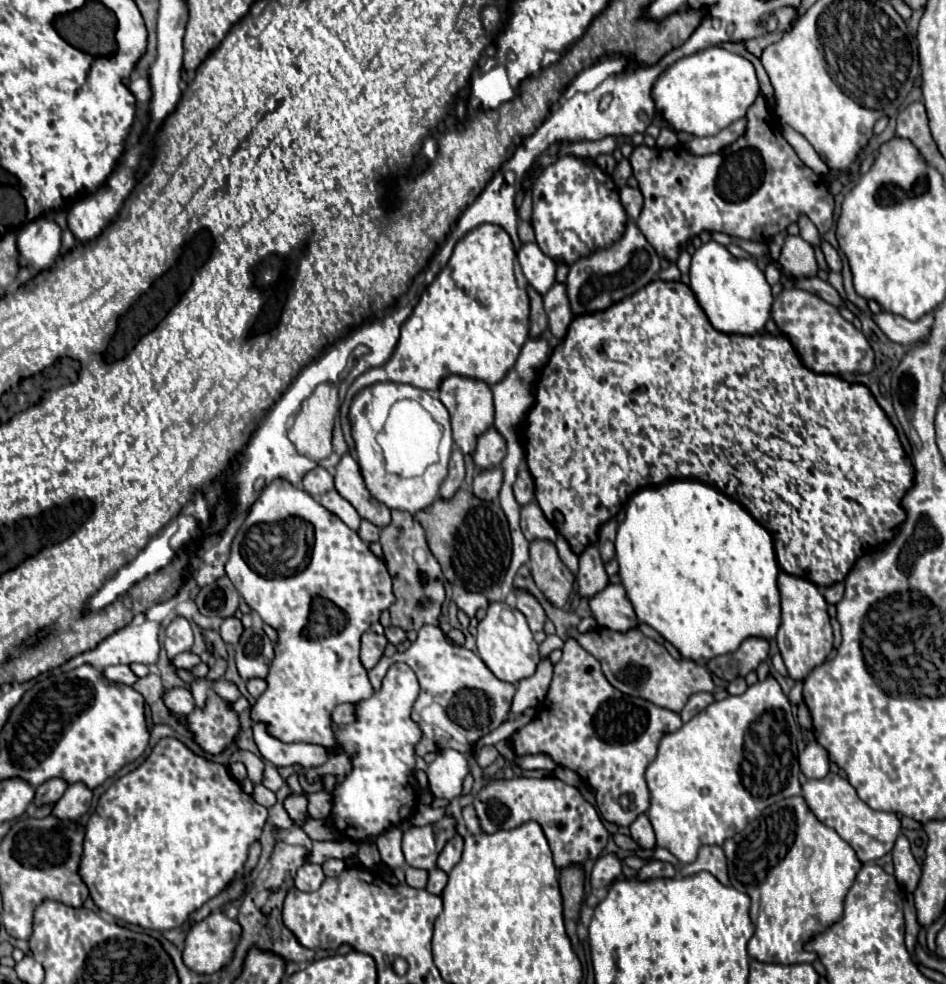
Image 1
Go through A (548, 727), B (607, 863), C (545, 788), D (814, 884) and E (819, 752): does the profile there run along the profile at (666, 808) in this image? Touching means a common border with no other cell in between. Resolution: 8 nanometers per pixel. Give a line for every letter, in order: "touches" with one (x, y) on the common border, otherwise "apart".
A: touches (651, 762)
B: apart
C: apart
D: touches (760, 814)
E: touches (798, 761)

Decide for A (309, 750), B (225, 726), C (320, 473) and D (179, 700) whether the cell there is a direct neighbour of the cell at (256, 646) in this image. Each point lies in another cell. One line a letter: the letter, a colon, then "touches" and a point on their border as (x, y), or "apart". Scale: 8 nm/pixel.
A: apart
B: apart
C: apart
D: apart

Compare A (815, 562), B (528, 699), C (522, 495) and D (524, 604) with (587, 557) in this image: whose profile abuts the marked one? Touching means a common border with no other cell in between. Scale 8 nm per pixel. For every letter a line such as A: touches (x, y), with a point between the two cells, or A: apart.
A: touches (587, 546)
B: apart
C: apart
D: apart

